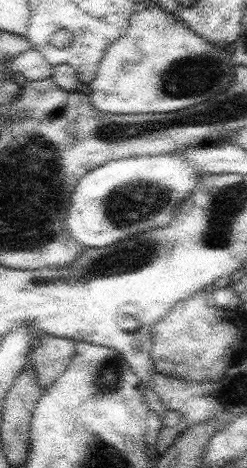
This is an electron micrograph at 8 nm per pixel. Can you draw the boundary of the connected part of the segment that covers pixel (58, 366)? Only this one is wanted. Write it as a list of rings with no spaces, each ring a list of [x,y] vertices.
[[[41,332],[41,336],[35,342],[35,348],[29,354],[29,362],[35,364],[37,380],[43,390],[51,388],[51,384],[67,370],[71,358],[75,356],[75,346],[79,342],[81,340],[75,338]]]

